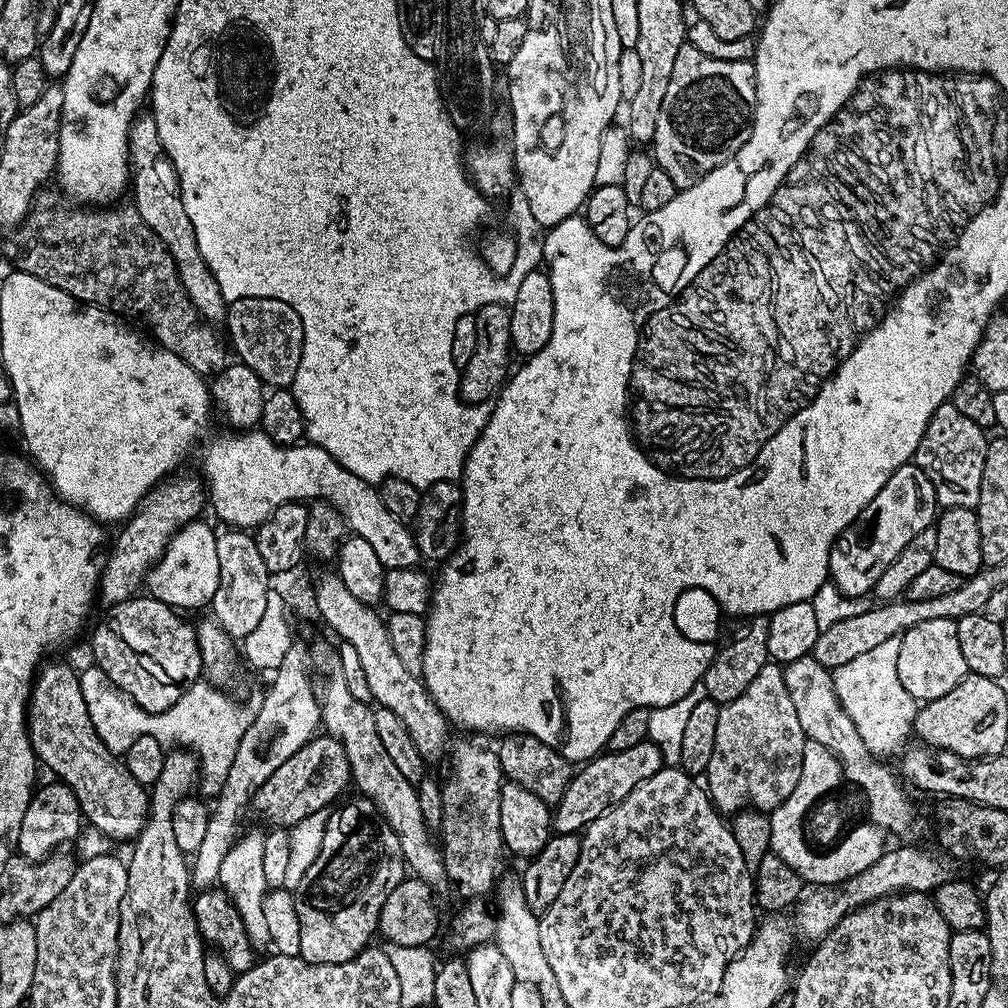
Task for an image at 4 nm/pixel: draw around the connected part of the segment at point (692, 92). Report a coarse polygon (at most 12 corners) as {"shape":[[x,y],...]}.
{"shape":[[686,42],[650,152],[678,190],[742,150],[755,63]]}

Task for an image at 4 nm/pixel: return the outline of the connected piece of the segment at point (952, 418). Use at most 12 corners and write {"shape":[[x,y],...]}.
{"shape":[[938,406],[914,463],[941,509],[971,508],[989,437]]}

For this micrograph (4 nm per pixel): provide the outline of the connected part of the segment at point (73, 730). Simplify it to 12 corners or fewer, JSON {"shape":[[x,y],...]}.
{"shape":[[41,665],[37,761],[109,841],[135,841],[147,787],[94,730],[79,673]]}

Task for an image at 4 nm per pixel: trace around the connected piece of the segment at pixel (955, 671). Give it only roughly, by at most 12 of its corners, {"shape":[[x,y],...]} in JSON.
{"shape":[[918,622],[900,637],[898,678],[927,702],[969,675],[958,626]]}

